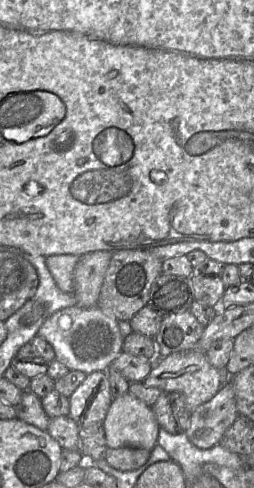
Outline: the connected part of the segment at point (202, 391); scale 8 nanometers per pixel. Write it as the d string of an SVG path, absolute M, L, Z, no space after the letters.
M198 350L180 351L168 355L151 369L142 382L147 387L155 387L162 392L179 392L183 394L187 407L193 412L201 404L211 400L230 376L225 370L212 366L204 352Z

